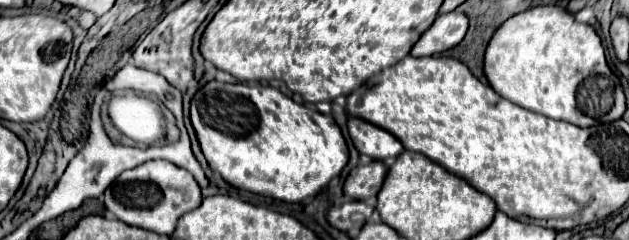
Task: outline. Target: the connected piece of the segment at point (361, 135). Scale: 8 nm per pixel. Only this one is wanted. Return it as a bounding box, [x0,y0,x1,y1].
[348,119,402,161]

